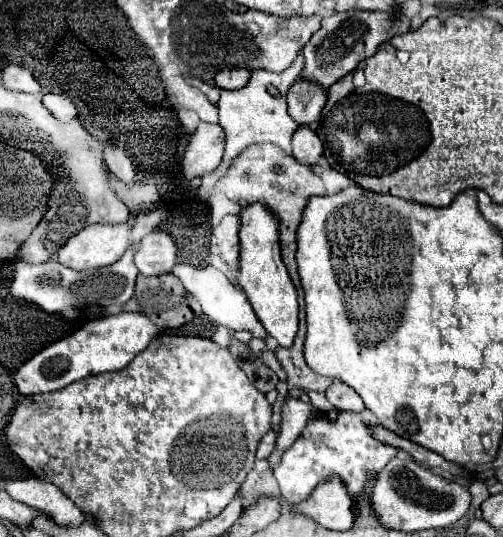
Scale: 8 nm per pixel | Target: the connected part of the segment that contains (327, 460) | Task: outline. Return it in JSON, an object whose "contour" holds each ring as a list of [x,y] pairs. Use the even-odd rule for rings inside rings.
{"contour":[[[316,412],[316,416],[308,420],[298,440],[282,456],[280,466],[274,470],[274,478],[278,480],[282,498],[292,506],[298,506],[314,492],[320,482],[338,476],[352,498],[352,512],[356,518],[356,500],[362,496],[368,480],[374,480],[374,476],[382,472],[394,454],[398,454],[398,448],[374,440],[374,436],[370,436],[370,428],[366,428],[366,420],[360,414],[338,412],[338,418],[332,422],[324,412]]]}

